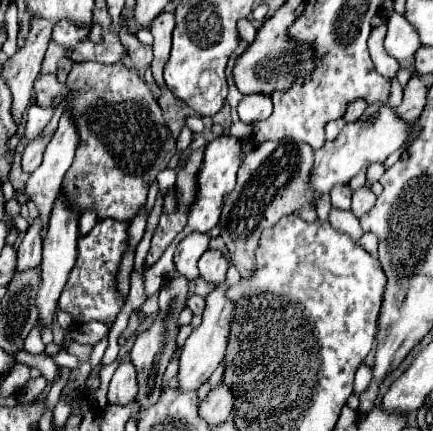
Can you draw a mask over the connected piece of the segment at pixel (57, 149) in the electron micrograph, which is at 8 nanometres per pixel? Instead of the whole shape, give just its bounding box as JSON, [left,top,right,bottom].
[24,111,78,235]

